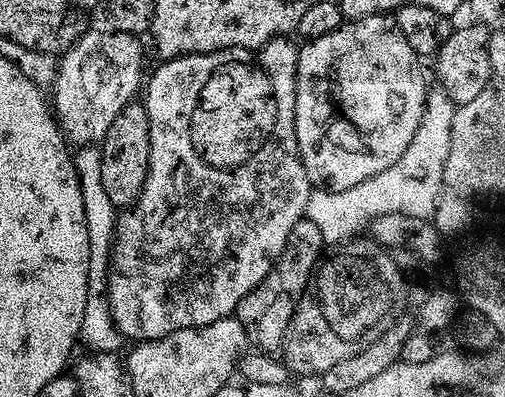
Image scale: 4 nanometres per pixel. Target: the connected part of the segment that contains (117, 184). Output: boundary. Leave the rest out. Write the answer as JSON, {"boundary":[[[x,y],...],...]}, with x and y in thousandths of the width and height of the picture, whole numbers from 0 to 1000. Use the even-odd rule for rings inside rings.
{"boundary":[[[277,254],[251,259],[244,282],[228,292],[220,322],[202,343],[196,360],[204,393],[204,463],[220,514],[234,524],[253,524],[271,506],[287,461],[299,403],[299,312],[291,282]]]}

